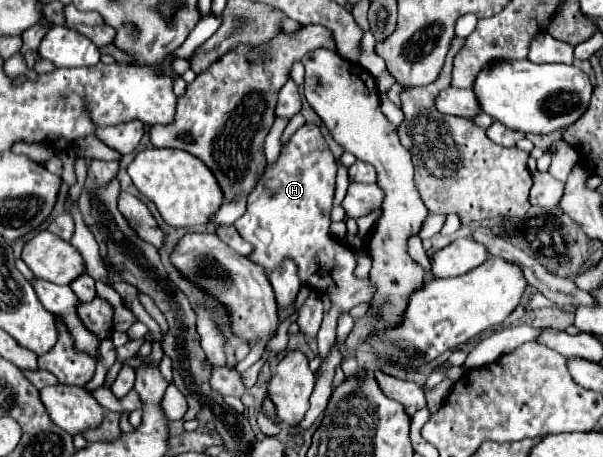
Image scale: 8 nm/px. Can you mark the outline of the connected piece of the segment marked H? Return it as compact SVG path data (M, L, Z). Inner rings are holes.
M303 125L291 141L283 147L277 163L265 169L265 175L257 181L253 195L247 199L247 211L233 225L239 235L249 241L255 251L251 259L261 263L267 273L271 273L283 257L293 257L299 267L299 277L309 287L331 295L331 311L323 317L317 343L321 365L329 357L329 351L335 343L335 327L337 317L341 313L349 313L351 307L359 303L367 303L373 297L373 285L369 279L357 279L353 275L355 255L353 251L331 237L329 231L329 213L333 207L335 195L335 175L337 161L321 135L317 125Z

